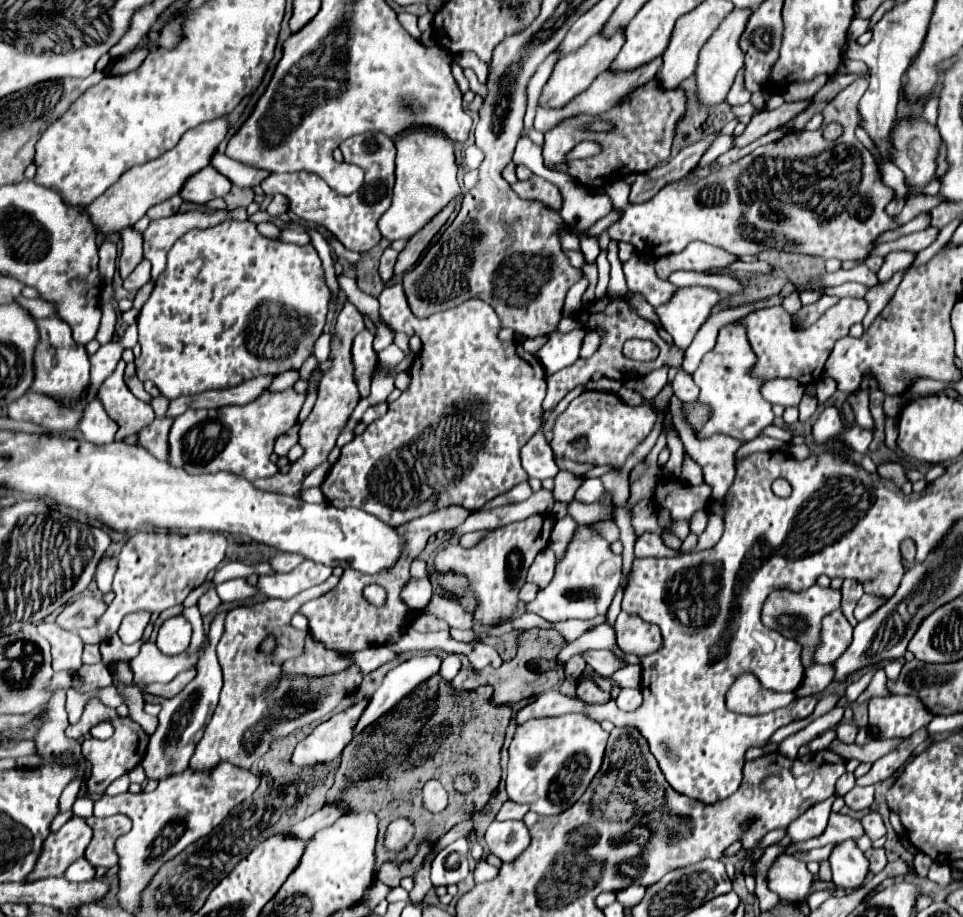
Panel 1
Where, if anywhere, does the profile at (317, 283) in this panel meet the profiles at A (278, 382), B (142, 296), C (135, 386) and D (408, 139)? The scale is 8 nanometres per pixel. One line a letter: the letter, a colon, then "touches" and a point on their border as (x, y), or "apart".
A: touches (286, 371)
B: touches (149, 297)
C: touches (136, 374)
D: apart

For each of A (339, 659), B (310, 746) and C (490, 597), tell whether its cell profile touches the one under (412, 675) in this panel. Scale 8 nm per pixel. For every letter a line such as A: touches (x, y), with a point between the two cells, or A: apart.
A: apart
B: touches (360, 716)
C: apart

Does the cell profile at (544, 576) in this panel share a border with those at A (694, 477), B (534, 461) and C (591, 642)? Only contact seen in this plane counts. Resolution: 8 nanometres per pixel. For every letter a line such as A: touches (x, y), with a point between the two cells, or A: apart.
A: apart
B: apart
C: apart

